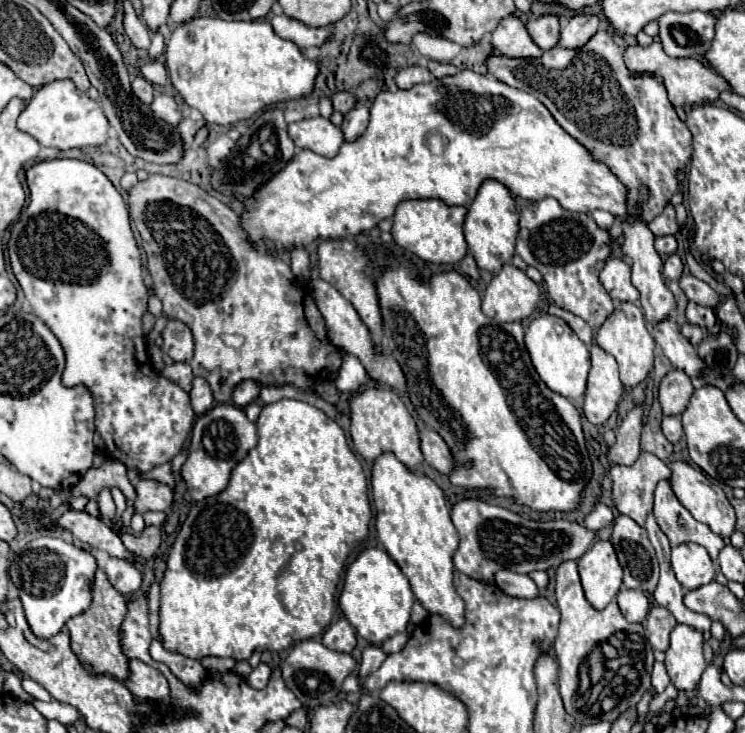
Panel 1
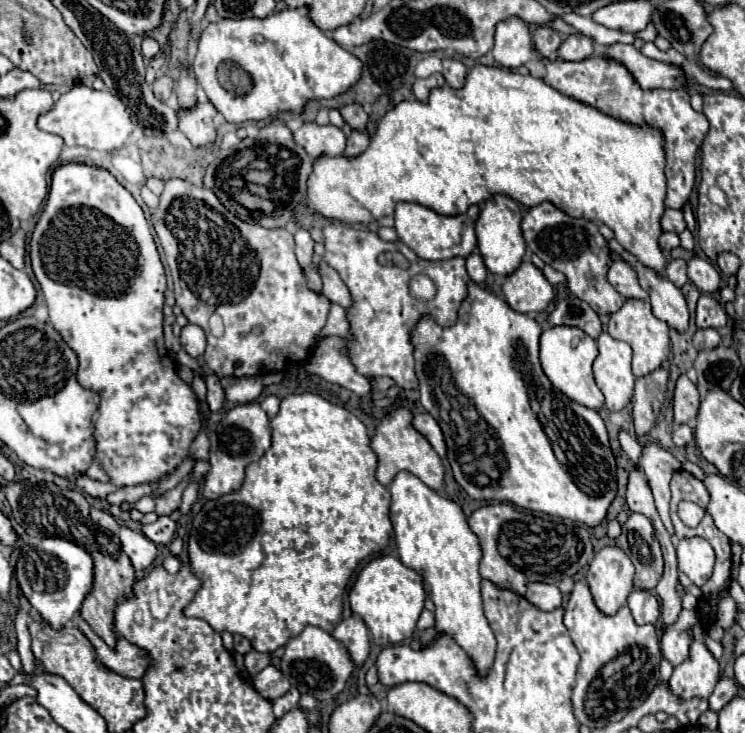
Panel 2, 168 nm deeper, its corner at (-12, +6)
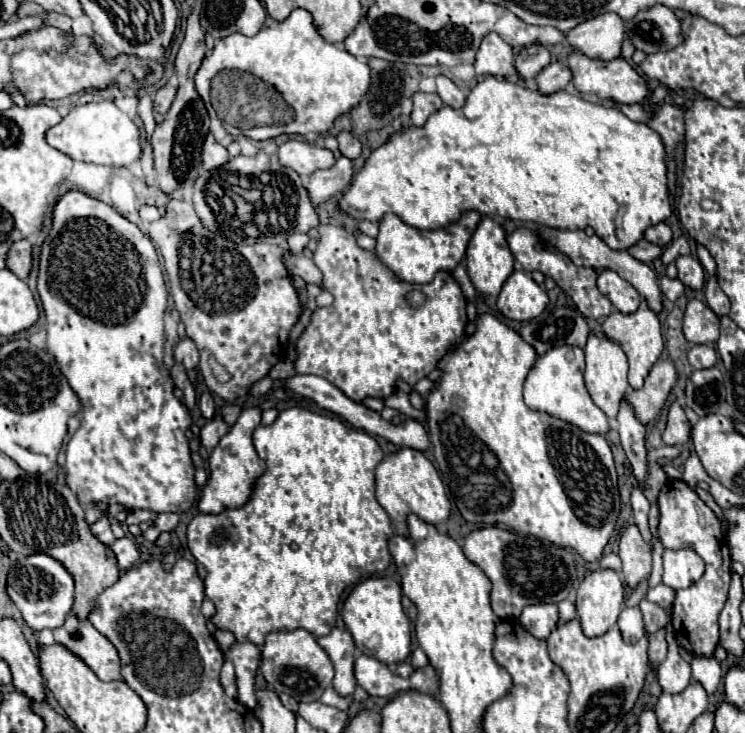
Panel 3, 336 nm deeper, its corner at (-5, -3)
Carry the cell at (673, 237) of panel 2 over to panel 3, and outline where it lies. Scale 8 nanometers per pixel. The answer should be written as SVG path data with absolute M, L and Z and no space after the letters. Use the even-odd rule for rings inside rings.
M641 239L641 241L637 241L633 247L629 247L629 249L627 249L627 253L629 253L629 255L633 255L635 259L639 259L639 261L647 263L647 261L653 261L653 259L661 257L661 247L653 245L653 243L645 241L645 239Z

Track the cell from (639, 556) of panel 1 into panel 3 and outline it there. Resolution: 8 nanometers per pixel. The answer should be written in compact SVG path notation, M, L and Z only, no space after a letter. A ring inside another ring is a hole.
M629 525L619 541L619 557L623 561L623 579L633 589L641 579L651 575L651 549L643 541L637 525Z

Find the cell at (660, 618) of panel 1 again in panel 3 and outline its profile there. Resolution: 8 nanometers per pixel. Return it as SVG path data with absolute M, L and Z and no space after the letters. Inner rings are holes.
M669 633L667 643L669 643L669 653L667 653L665 663L661 663L659 667L657 679L665 693L677 695L691 685L691 667L679 655L679 645L675 641L675 635Z

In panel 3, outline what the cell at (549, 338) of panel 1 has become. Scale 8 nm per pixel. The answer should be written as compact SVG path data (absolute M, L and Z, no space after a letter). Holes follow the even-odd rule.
M553 347L553 351L547 351L545 355L541 355L537 359L533 371L529 373L529 377L525 381L525 405L533 411L541 411L555 419L571 423L585 433L605 435L609 431L609 419L593 403L593 399L585 387L585 381L583 381L583 369L585 369L583 349Z

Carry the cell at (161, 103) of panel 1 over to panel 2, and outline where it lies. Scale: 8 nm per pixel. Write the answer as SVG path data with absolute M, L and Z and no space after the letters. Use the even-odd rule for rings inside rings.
M196 102L192 108L178 108L178 122L180 132L194 144L194 146L212 146L216 138L216 126L212 122L216 108L210 102Z

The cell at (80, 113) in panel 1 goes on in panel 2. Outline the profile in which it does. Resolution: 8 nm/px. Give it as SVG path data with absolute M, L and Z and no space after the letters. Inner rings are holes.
M84 84L72 86L64 92L46 114L38 116L38 128L50 134L56 134L64 140L66 146L86 146L94 150L114 150L120 148L132 132L132 120L124 110L120 98L108 92L98 92Z

